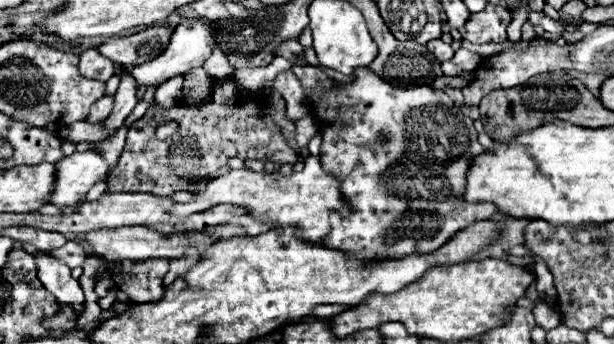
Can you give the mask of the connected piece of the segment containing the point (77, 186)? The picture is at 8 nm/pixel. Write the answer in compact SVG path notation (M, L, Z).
M97 150L75 152L71 156L65 156L55 164L55 168L57 182L49 202L57 206L73 206L79 200L85 200L89 188L105 180L109 172L109 164Z

